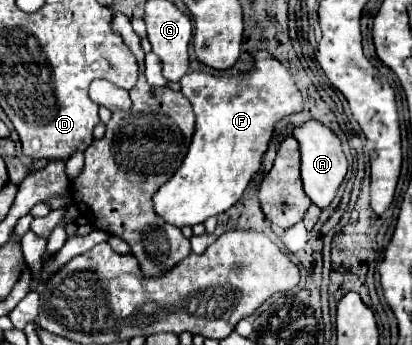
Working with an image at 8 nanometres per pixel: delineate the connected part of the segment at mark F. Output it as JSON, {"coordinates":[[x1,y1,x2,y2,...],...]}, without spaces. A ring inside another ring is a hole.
{"coordinates":[[267,50,255,52,253,60,255,60,255,70,241,74,239,78,191,72,191,74,185,74,185,78,181,80,181,92,189,98,195,112,195,132,193,132,191,146,183,164,173,174,173,178,167,184,163,184,159,192,153,196,155,212,163,216,165,222,175,224,179,228,195,226,199,222,205,222,209,216,219,216,225,210,229,210,241,198,253,174,261,168,275,124,281,118,303,110,303,96,299,88,295,86,293,76,287,72,287,68]]}

